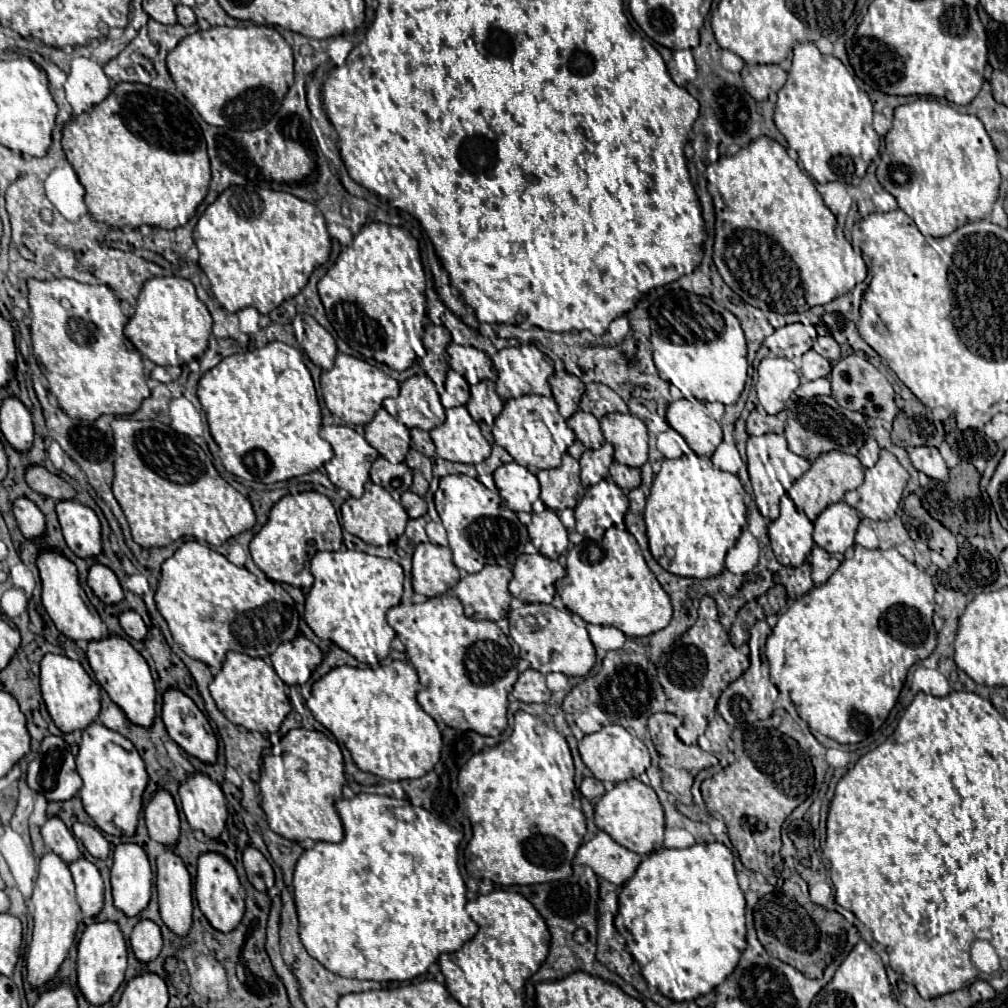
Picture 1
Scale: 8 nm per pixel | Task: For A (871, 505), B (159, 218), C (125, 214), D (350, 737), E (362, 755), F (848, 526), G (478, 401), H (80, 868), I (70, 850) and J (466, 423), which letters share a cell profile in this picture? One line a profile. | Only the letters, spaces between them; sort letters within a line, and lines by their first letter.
A
B C
D E
F
G
H
I
J

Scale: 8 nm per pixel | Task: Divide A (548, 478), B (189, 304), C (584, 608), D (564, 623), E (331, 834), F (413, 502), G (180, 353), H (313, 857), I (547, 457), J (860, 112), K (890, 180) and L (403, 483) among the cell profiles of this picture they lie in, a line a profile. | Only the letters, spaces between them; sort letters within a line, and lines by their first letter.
A
B G
C
D
E
F
H
I
J
K
L

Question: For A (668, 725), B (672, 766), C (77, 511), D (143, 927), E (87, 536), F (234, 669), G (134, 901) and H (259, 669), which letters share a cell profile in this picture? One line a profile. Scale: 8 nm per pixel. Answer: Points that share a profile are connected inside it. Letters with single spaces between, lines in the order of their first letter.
A B
C E
D
F H
G

